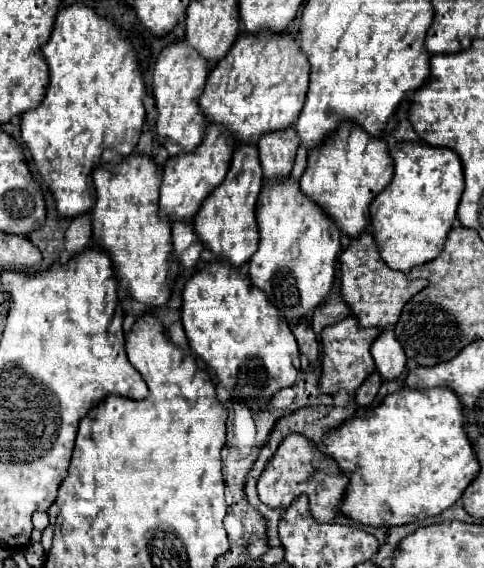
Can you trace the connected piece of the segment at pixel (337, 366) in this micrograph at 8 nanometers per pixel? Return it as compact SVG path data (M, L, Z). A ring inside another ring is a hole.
M353 316L323 328L321 332L321 340L323 340L323 358L321 358L321 366L323 366L323 374L319 380L319 390L323 394L337 394L339 390L347 390L347 392L355 392L363 380L375 372L375 362L373 356L369 352L373 340L379 336L381 328L359 328L357 320Z

